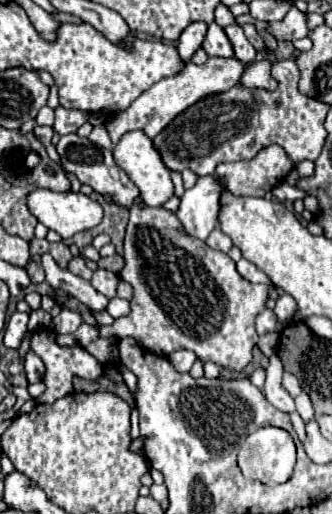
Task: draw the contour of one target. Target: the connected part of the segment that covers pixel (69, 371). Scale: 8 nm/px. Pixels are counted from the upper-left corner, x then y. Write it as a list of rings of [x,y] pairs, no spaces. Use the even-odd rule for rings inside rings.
[[[43,328],[43,330],[33,332],[33,336],[31,336],[31,350],[45,364],[43,384],[47,386],[47,390],[39,396],[39,402],[43,402],[43,404],[53,404],[55,400],[71,394],[73,392],[73,384],[71,382],[73,382],[75,376],[79,376],[79,378],[83,378],[87,382],[97,382],[101,378],[101,374],[103,374],[101,364],[85,348],[81,348],[81,346],[75,346],[75,348],[61,348],[61,346],[57,346],[55,332],[49,330],[49,328]]]

